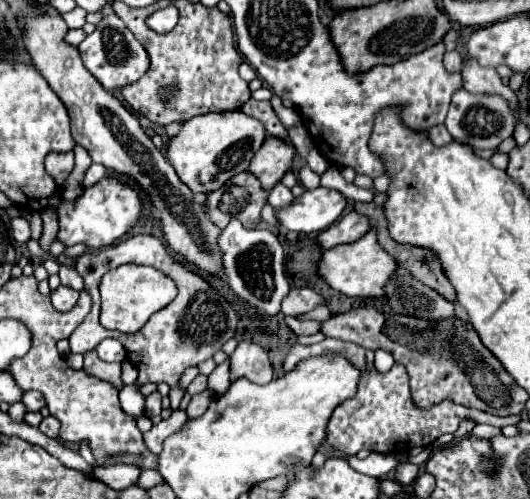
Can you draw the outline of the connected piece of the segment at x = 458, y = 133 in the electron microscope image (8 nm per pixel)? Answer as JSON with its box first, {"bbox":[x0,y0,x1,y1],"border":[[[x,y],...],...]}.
{"bbox":[445,90,513,148],"border":[[[467,90],[455,92],[451,100],[451,108],[445,120],[445,126],[455,142],[467,144],[471,148],[497,148],[503,140],[513,134],[513,116],[509,106],[501,96],[487,96],[487,94],[469,94]]]}

